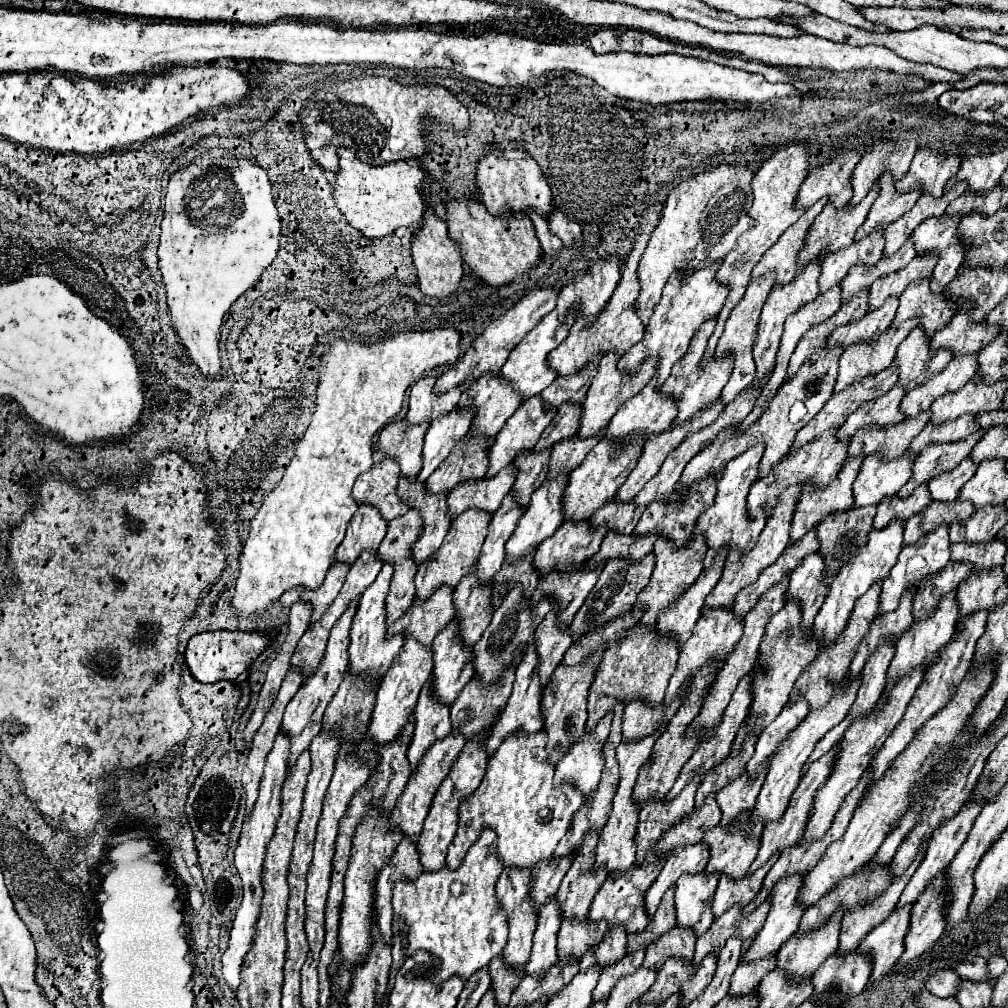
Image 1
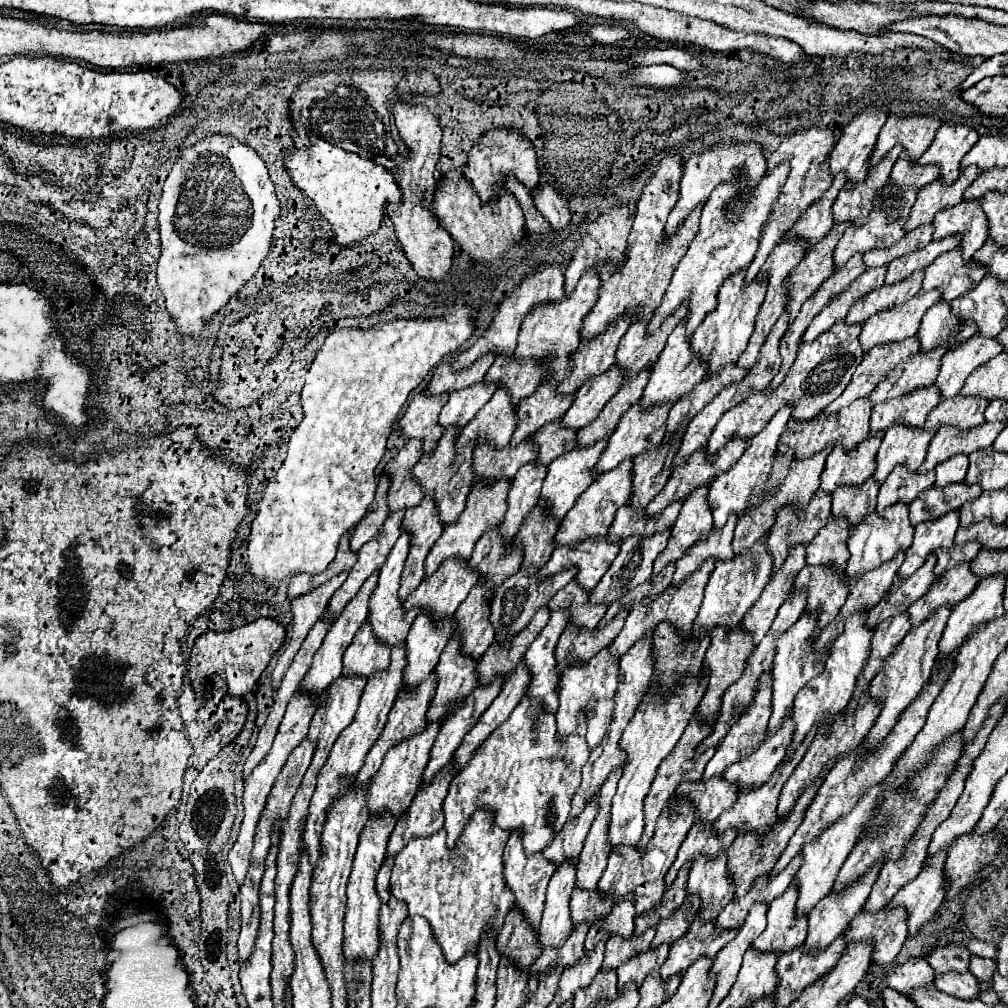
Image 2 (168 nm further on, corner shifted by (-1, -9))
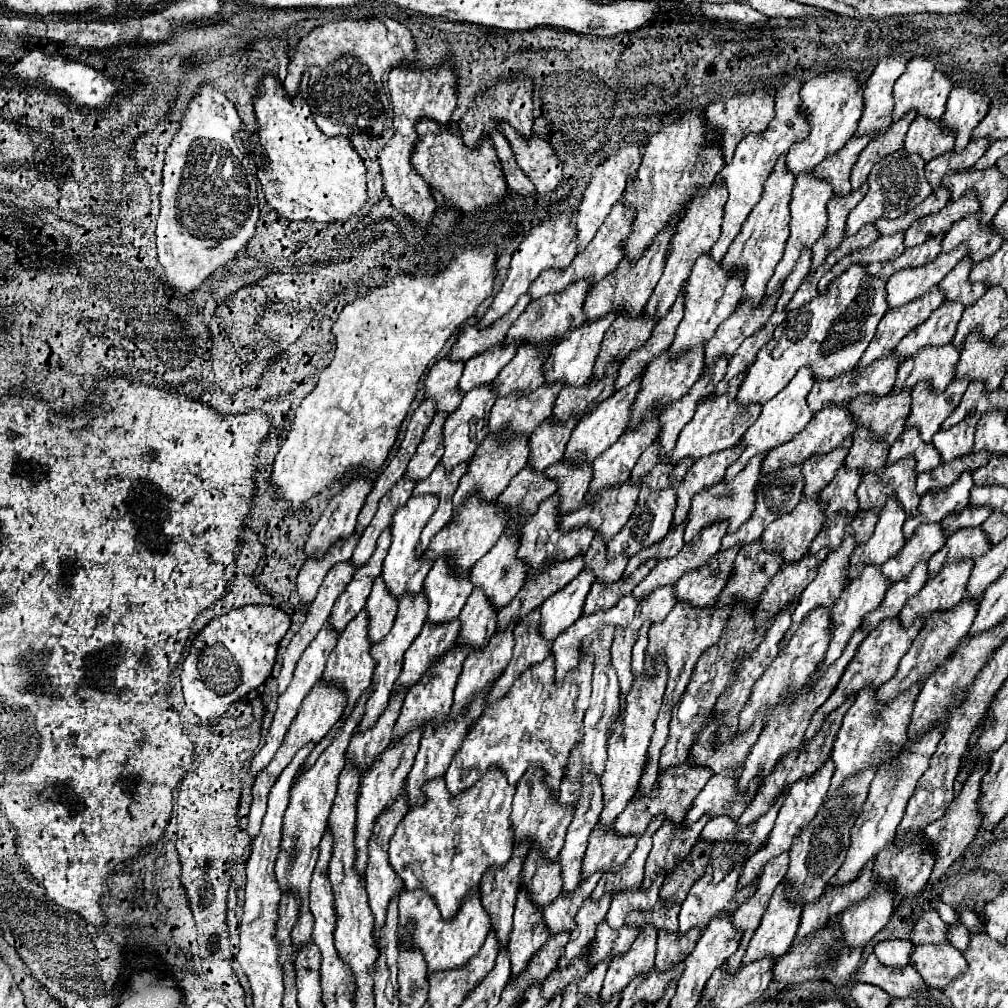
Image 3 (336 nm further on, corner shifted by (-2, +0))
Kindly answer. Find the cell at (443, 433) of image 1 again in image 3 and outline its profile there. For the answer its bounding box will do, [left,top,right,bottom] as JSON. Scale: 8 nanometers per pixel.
[459,345,517,393]

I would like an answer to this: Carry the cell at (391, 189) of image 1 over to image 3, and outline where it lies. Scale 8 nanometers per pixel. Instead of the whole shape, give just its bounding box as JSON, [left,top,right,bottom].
[253,73,367,221]

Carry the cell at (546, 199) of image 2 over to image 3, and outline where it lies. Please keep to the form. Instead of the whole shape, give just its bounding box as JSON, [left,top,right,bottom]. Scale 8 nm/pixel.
[499,123,563,195]

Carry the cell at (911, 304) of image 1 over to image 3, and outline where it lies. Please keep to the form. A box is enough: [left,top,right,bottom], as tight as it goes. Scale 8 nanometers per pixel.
[941,213,1003,265]

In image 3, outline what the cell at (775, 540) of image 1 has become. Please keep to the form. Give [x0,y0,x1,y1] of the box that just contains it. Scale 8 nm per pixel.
[757,407,853,487]

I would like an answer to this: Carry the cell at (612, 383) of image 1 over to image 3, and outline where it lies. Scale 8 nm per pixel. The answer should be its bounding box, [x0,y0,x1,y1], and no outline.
[643,185,725,321]

